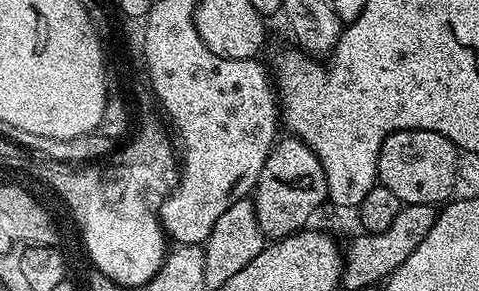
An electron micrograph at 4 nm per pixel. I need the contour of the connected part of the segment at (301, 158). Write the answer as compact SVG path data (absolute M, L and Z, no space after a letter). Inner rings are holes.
M293 136L279 137L252 191L256 220L265 237L277 240L307 229L310 217L327 201L326 180L324 168L308 144Z

